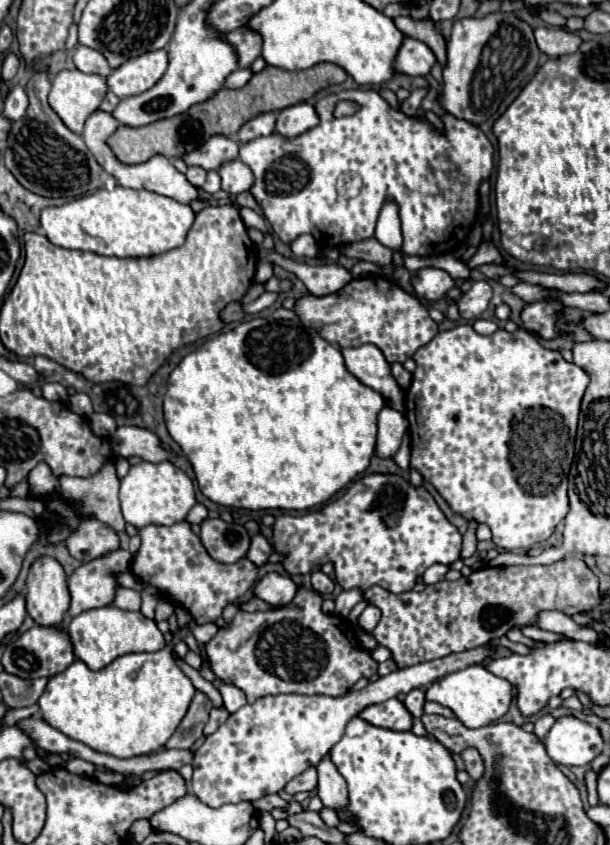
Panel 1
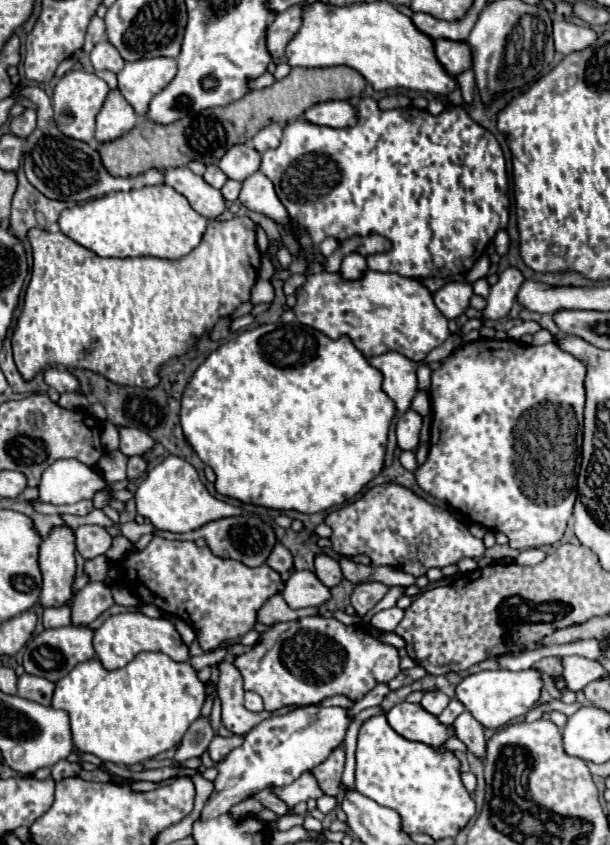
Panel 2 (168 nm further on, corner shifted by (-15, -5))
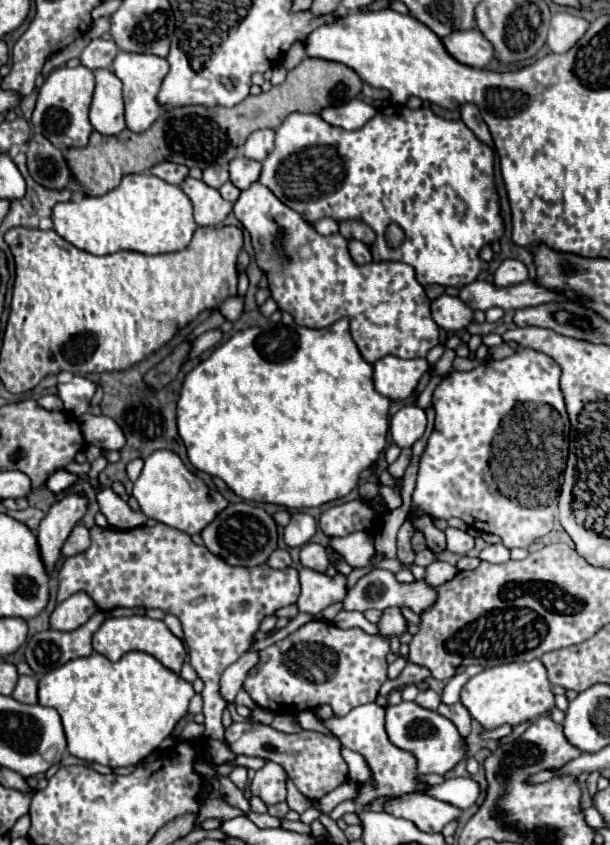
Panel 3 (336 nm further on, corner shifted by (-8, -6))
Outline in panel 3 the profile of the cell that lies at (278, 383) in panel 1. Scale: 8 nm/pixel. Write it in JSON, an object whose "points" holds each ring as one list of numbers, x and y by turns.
{"points":[[339,319,325,329,271,323,265,327,249,327,237,331,231,339,221,343,205,361,201,361,193,371,187,373,183,381,183,397,179,397,177,403,177,425,179,425,179,435,187,447,189,461,193,463,195,469,213,477,221,477,245,501,275,503,289,509,307,509,345,497,357,485,359,473,373,465,373,461,385,447,385,437,389,429,389,405,391,401,387,397,381,397,373,387,373,365,361,357,351,337,347,319]]}

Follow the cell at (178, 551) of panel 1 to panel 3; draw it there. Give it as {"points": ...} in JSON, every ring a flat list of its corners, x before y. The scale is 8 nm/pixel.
{"points":[[163,523,129,531,93,525,89,533,89,549,77,553,77,557,67,557,59,569,57,603,77,591,85,591,101,611,115,607,157,607,179,617,191,665,205,683,201,693,205,701,205,737,223,741,225,727,221,725,221,713,227,701,219,691,221,673,251,649,265,617,297,601,297,569,271,569,269,565,253,569,231,567,205,545,195,545,187,533]]}

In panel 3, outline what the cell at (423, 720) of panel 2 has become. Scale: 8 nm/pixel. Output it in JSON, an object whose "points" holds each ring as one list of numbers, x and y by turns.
{"points":[[401,701,399,705,393,705,387,709,385,731,389,735,389,741,395,747,413,753,413,757,417,759,417,773,423,773,423,775,427,773,445,775,461,759,467,757,467,743,459,735,457,727,447,717,441,717,437,711,425,709,413,701]]}

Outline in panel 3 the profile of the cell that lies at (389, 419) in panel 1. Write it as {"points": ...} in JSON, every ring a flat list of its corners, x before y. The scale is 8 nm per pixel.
{"points":[[403,405,391,417,389,431,391,431,393,443,405,449,405,447,413,447,413,443,423,437,425,427,427,427,425,411,419,405]]}

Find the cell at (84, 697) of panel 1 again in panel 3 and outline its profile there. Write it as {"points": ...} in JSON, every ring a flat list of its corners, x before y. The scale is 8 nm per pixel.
{"points":[[129,651,121,661,111,663,101,653,71,659,65,665,51,669,39,679,39,705,53,707,65,727,67,749,83,761,95,761,107,767,131,767,153,753,165,737,171,735,177,721,187,713,189,701,195,695,193,687,177,673,163,667,153,655]]}

